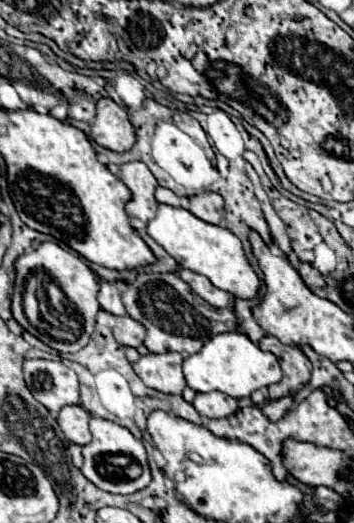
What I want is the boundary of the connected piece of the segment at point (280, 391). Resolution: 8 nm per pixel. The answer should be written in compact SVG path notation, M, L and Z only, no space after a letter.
M265 335L259 341L259 347L263 351L271 351L273 355L277 355L279 363L281 363L281 371L283 371L281 381L277 385L267 387L271 399L281 399L281 397L287 397L287 395L295 395L299 389L303 389L309 383L311 363L301 353L299 347L285 345L277 337L271 337L271 335Z

